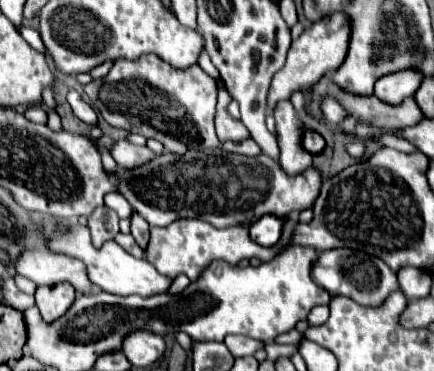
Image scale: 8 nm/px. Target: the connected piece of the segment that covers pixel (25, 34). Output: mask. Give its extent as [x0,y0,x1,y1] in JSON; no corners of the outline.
[17,25,45,53]

